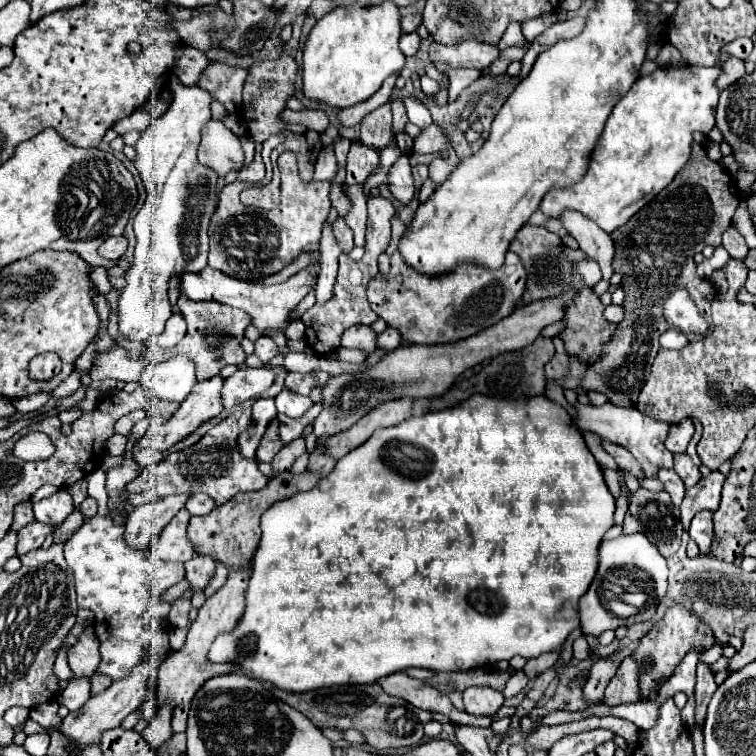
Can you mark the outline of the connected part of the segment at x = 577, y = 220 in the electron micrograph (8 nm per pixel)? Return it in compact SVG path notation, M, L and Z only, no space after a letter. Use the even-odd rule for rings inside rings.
M564 211L560 215L560 223L566 227L566 231L578 241L580 249L590 255L592 259L598 259L602 267L603 279L610 279L610 259L614 257L614 243L606 231L602 231L592 219L584 217L580 211Z

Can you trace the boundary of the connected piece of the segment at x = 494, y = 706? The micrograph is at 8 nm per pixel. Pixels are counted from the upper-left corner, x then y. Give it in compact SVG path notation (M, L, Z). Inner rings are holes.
M468 687L464 691L466 713L492 715L502 707L502 703L504 703L502 691L496 691L492 687Z

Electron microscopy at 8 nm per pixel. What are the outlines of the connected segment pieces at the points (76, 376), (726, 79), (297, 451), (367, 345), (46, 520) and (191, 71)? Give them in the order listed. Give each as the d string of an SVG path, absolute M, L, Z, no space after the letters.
M72 371L72 373L52 391L52 397L68 397L68 395L72 395L78 387L80 387L80 373L78 373L78 371Z
M728 57L728 61L724 61L722 65L722 73L718 77L718 89L724 89L726 85L738 81L744 75L744 61L738 57Z
M300 437L300 439L296 439L294 443L290 443L290 445L284 445L284 447L282 447L282 451L280 451L280 453L274 457L274 461L270 463L270 465L272 465L272 471L278 475L278 473L282 473L282 471L290 469L290 467L292 467L292 463L294 463L302 453L306 453L304 437Z
M354 325L346 329L346 335L342 335L342 347L352 349L364 349L372 353L376 349L376 331L370 325Z
M60 489L56 495L34 503L36 521L40 521L44 525L52 525L52 527L62 525L64 519L72 513L72 509L74 509L72 507L72 497L68 495L66 489Z
M186 45L180 51L180 57L174 65L174 73L182 85L196 85L196 81L200 81L200 75L208 65L210 61L202 51L194 51L192 47Z

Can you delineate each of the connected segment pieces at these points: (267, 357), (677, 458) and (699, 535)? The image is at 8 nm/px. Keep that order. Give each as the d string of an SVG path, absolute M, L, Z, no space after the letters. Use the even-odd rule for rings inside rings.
M260 337L260 339L254 343L254 347L256 347L256 355L258 355L264 363L272 361L272 359L280 353L280 347L276 345L276 341L274 341L272 337Z
M686 453L674 455L674 471L680 475L680 479L684 481L686 487L696 485L700 481L700 477L702 477L698 465L694 465L694 461Z
M698 511L690 523L690 537L698 543L700 553L708 553L710 551L710 543L712 543L712 511Z

